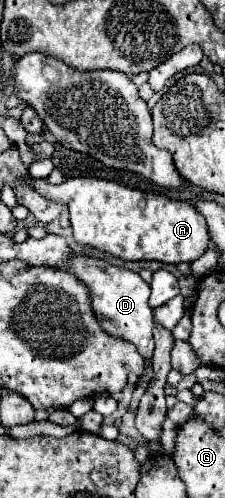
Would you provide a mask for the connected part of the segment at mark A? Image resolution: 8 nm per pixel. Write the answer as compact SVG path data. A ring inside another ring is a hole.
M21 178L21 184L29 184L35 188L41 196L53 202L63 202L69 208L71 216L71 228L73 236L79 244L93 246L101 252L107 252L111 256L123 258L123 260L157 260L165 264L179 264L179 262L193 262L209 246L209 234L207 234L207 224L201 214L195 212L195 208L189 202L173 200L165 194L153 194L153 192L143 192L135 188L127 188L123 184L111 182L111 180L99 180L99 178L69 178L59 186L53 186L47 182L47 178L41 180L25 180Z

